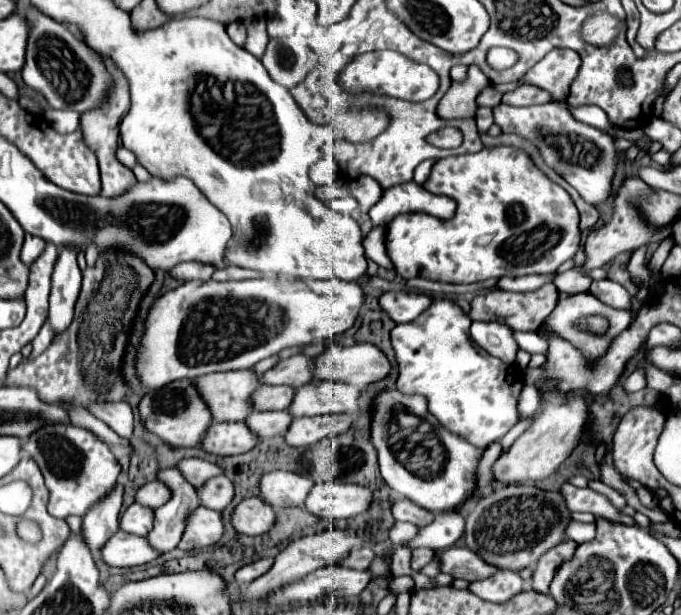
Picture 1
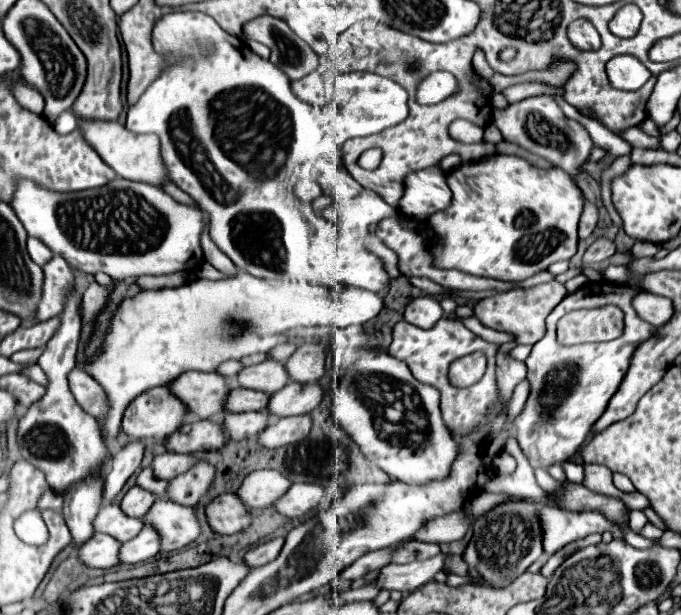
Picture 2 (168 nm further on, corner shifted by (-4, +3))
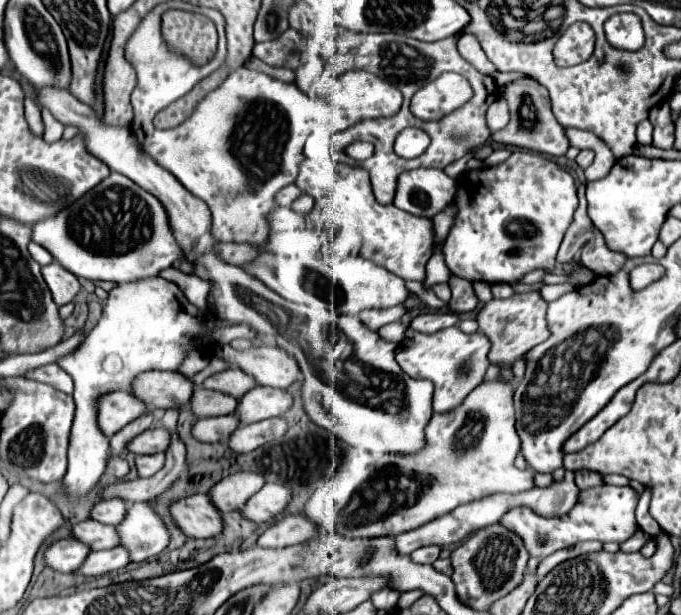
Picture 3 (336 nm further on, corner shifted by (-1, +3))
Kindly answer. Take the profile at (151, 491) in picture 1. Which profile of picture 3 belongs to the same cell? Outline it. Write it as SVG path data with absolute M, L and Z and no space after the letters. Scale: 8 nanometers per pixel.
M113 498L113 500L101 500L93 506L91 510L91 516L93 520L101 522L101 524L113 524L117 526L125 516L125 502L119 500L119 498Z

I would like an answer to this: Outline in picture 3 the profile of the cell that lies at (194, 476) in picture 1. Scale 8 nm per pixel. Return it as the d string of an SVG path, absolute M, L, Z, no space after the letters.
M151 454L151 456L135 456L135 466L137 466L137 474L141 478L149 478L155 472L159 472L165 464L163 454Z

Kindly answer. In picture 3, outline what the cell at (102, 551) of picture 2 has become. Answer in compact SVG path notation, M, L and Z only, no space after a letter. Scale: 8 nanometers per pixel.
M65 538L65 540L55 540L43 552L43 560L45 566L53 568L55 572L75 572L75 568L81 566L81 560L85 560L87 554L89 550L81 542Z

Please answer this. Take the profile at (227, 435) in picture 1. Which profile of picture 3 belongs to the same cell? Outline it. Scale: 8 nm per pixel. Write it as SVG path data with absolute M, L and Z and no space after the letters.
M149 428L131 440L127 444L127 450L133 454L157 454L157 452L165 452L169 440L171 434L165 428Z

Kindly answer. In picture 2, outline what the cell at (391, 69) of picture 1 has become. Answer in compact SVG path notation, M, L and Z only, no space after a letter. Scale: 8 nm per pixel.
M432 72L418 84L416 100L420 104L436 104L456 92L456 78L448 72Z

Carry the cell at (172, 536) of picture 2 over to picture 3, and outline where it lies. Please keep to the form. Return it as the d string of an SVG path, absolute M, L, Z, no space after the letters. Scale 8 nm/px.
M147 502L131 504L123 522L117 524L119 546L129 552L131 562L143 562L163 552L169 542L169 532L163 520Z

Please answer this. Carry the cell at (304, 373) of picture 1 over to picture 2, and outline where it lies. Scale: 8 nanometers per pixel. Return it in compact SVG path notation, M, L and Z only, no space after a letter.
M266 360L262 364L248 366L238 374L238 384L242 388L252 388L268 394L282 390L288 382L292 382L292 378L288 376L286 364L276 360Z

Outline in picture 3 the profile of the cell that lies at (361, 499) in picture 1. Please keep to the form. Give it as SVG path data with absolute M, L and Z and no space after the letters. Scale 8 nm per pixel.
M265 484L261 492L255 492L245 506L241 508L241 516L259 524L269 522L277 514L281 514L291 500L291 492L281 484Z

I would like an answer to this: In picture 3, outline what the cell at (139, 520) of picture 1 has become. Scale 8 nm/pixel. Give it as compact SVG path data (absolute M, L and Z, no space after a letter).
M85 520L79 524L73 524L71 536L79 542L83 542L89 550L107 550L117 546L117 532L115 526L97 524L95 520Z

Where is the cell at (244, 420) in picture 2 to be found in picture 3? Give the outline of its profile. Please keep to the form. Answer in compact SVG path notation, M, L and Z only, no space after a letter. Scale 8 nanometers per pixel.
M231 414L215 416L215 418L199 418L193 424L191 434L199 442L225 442L229 438L229 434L233 432L233 428L237 428L237 426L239 426L239 422Z

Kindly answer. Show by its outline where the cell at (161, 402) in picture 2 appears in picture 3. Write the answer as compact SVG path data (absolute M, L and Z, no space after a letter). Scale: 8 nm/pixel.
M109 392L97 400L97 426L105 436L113 436L119 428L129 424L145 412L145 404L131 396L131 392Z

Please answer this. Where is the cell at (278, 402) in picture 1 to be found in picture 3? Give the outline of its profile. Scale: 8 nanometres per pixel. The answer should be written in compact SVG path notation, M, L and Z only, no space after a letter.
M197 388L191 396L191 412L197 418L205 418L205 416L223 416L223 414L231 414L235 410L237 398L233 396L225 396L213 390L205 390L205 388Z

